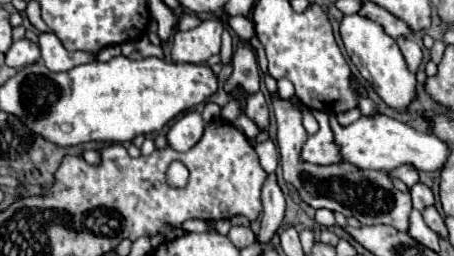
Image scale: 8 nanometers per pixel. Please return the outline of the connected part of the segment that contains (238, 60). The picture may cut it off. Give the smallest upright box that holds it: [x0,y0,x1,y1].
[228,41,259,97]

